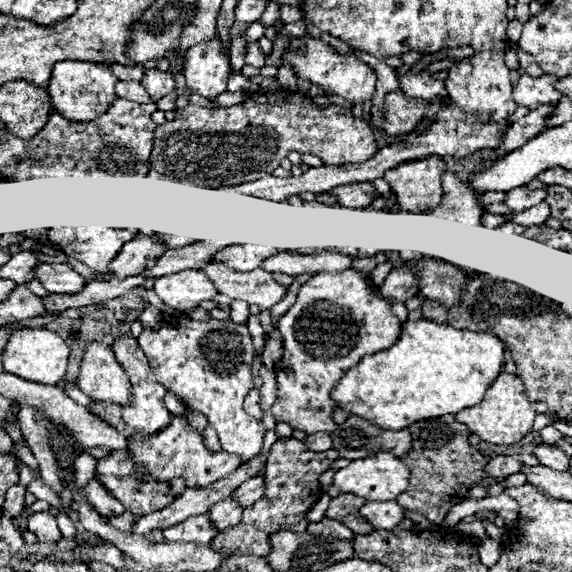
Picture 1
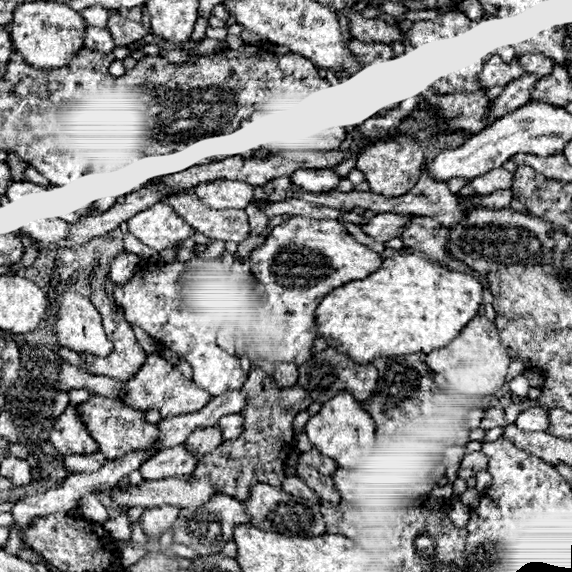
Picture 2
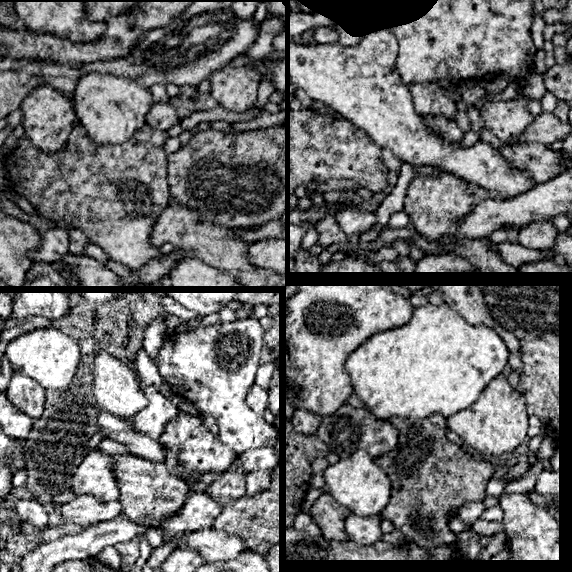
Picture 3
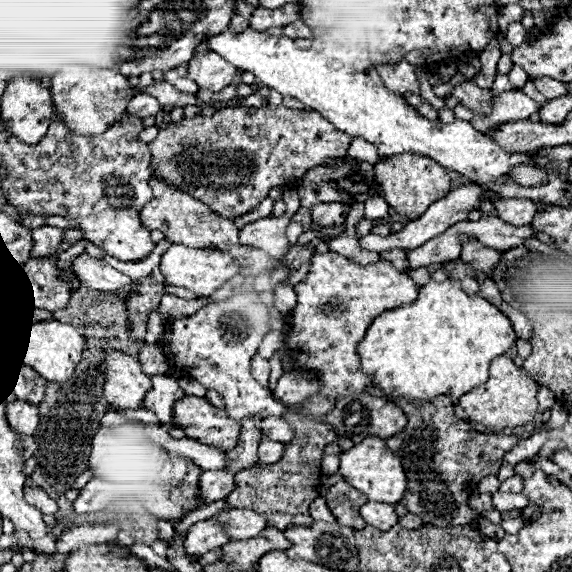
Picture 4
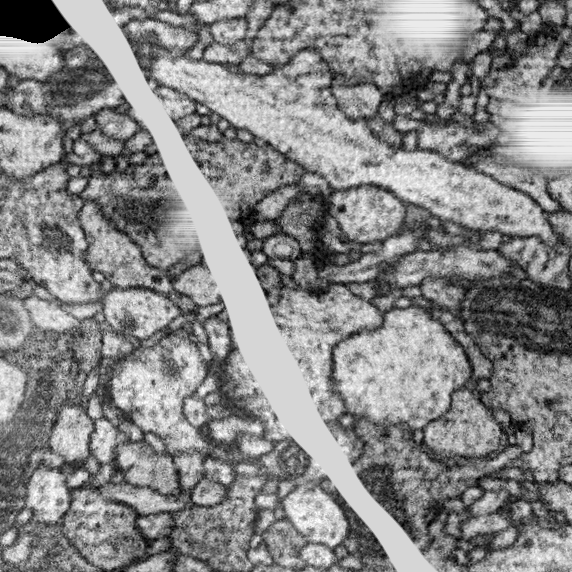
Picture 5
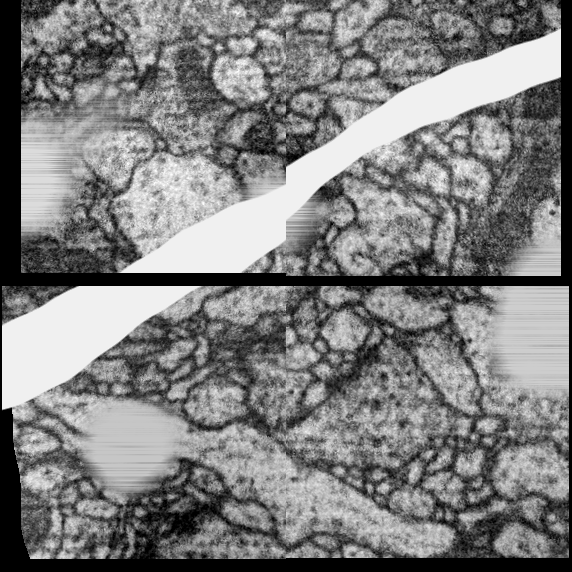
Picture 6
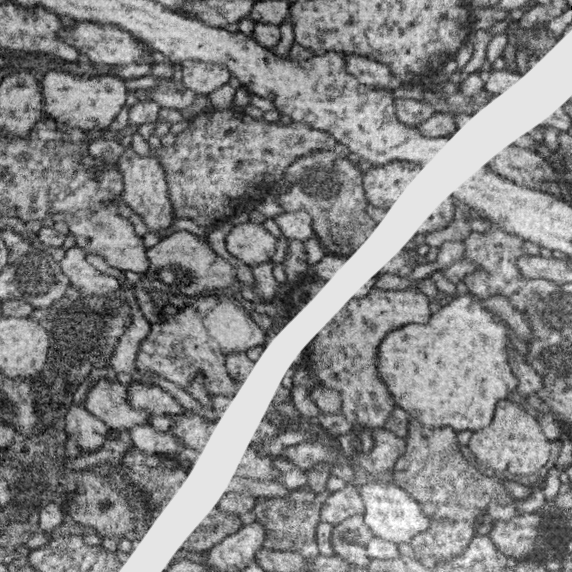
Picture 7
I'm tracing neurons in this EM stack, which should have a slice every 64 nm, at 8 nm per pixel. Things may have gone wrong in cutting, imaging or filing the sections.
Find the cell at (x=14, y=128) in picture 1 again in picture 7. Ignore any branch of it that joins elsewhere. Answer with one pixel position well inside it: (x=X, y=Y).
(x=18, y=107)

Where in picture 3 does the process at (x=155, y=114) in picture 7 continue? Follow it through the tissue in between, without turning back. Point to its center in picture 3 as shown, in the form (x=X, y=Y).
(x=163, y=117)

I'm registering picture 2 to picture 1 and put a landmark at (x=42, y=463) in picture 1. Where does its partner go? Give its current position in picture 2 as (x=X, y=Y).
(x=13, y=409)

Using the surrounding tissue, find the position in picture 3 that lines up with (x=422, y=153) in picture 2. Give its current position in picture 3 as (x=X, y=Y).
(x=470, y=199)

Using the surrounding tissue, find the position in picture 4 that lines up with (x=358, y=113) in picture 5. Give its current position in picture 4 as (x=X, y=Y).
(x=397, y=84)

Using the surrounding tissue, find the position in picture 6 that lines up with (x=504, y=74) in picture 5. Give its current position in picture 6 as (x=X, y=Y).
(x=97, y=541)

